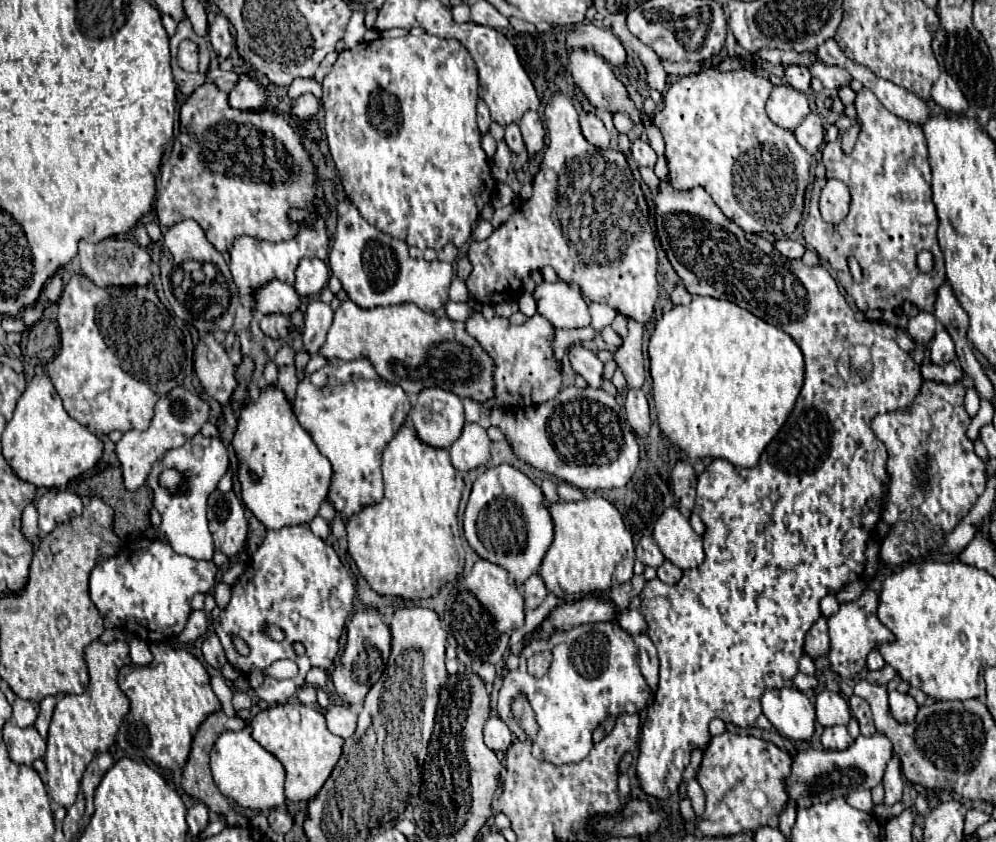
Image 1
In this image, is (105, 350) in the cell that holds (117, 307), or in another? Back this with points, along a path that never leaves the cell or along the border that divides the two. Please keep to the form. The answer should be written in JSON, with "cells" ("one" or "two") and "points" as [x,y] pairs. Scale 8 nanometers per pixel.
{"cells":"one","points":[[109,351]]}

